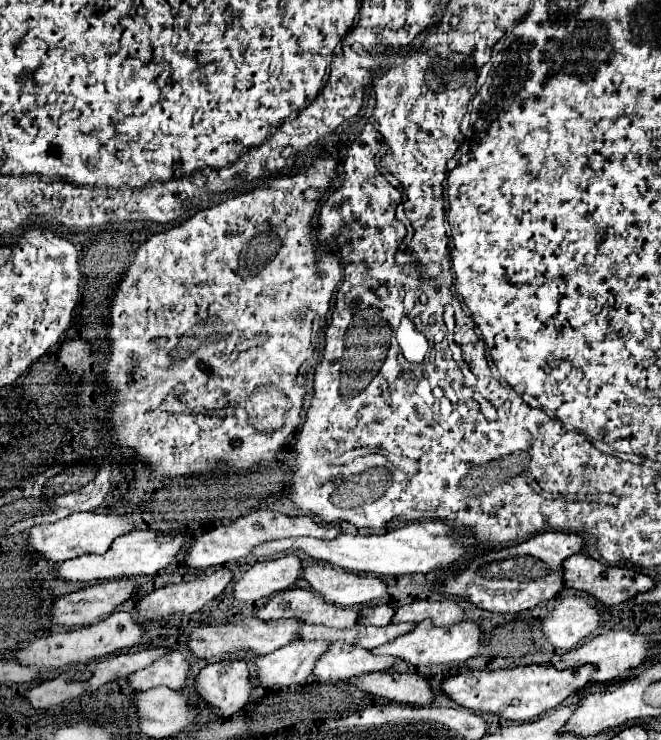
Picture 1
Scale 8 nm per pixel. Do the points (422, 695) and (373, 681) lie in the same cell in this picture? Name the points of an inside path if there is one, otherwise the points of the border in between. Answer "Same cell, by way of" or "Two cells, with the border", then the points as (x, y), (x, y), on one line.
Same cell, by way of (399, 688)

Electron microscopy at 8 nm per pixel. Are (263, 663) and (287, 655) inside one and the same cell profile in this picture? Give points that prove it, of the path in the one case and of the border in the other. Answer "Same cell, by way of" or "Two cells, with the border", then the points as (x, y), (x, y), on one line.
Same cell, by way of (276, 668)

